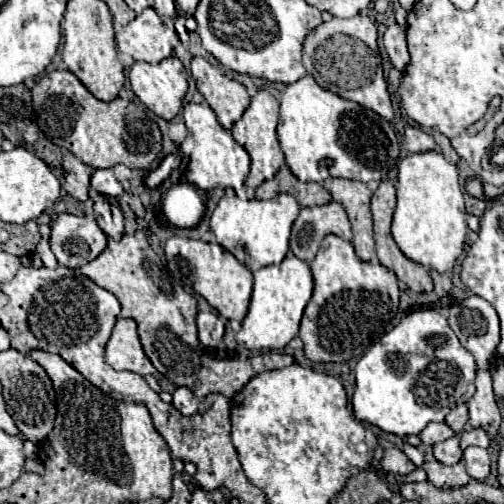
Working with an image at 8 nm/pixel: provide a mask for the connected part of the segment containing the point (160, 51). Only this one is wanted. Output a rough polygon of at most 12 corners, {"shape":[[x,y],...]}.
{"shape":[[154,9],[116,33],[136,61],[172,55],[174,33]]}

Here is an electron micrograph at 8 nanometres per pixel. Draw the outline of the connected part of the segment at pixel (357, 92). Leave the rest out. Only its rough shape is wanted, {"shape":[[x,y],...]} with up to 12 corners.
{"shape":[[332,17],[304,39],[322,89],[392,121],[376,25]]}

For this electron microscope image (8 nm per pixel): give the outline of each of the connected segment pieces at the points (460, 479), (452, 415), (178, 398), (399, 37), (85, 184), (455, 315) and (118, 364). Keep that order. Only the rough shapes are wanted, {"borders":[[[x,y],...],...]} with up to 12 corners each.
{"borders":[[[428,459],[422,467],[438,489],[470,481],[464,461],[444,465]],[[462,403],[446,415],[446,425],[458,435],[464,431],[468,407]],[[176,387],[172,403],[182,415],[198,411],[198,399],[188,387]],[[390,25],[384,47],[398,71],[404,71],[410,55],[406,31]],[[74,155],[64,159],[64,189],[74,199],[86,201],[93,169],[74,165]],[[472,295],[450,307],[448,323],[480,369],[490,369],[500,321]],[[118,317],[106,345],[116,371],[164,377],[142,351],[136,323]]]}

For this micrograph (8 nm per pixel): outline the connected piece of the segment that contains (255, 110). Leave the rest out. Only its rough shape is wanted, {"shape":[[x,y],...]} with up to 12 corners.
{"shape":[[258,91],[231,129],[252,161],[256,189],[284,165],[276,137],[280,103]]}

